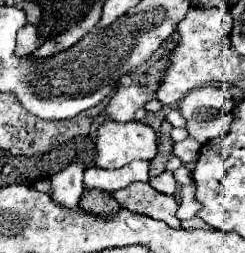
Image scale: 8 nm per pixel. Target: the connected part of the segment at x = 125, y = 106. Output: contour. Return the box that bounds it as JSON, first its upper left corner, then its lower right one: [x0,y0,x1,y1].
[106,82,150,122]

